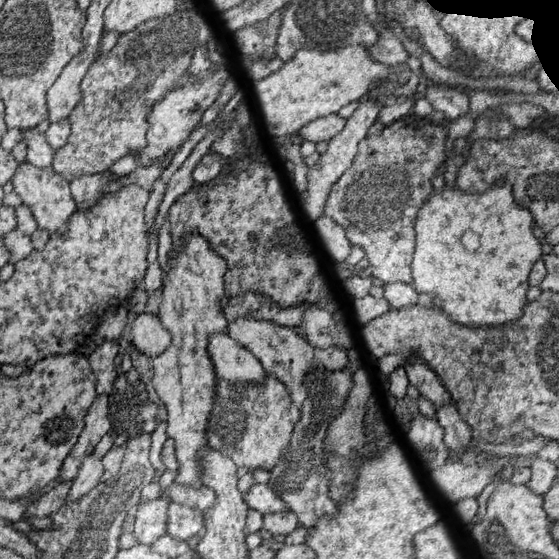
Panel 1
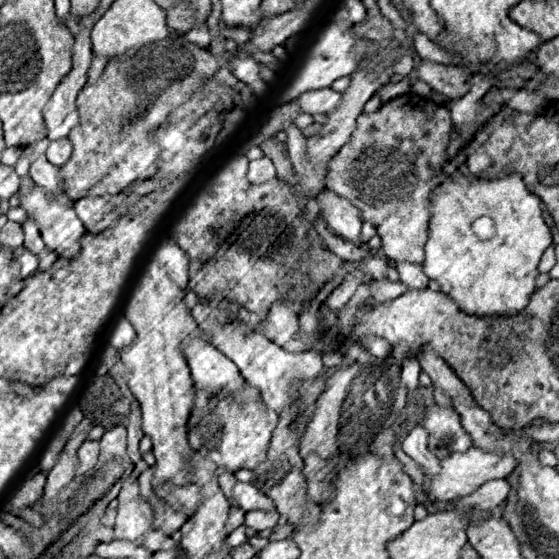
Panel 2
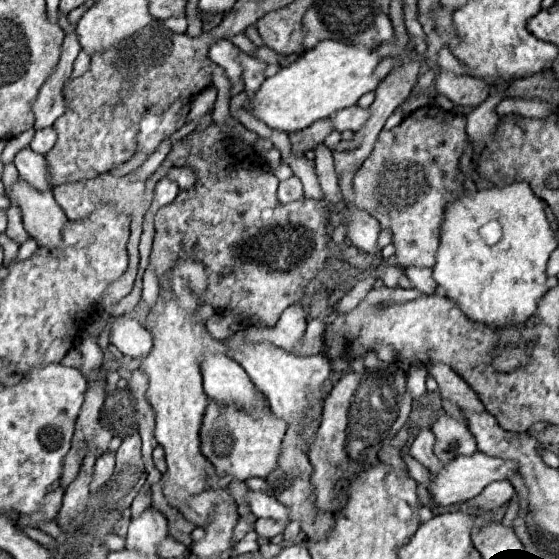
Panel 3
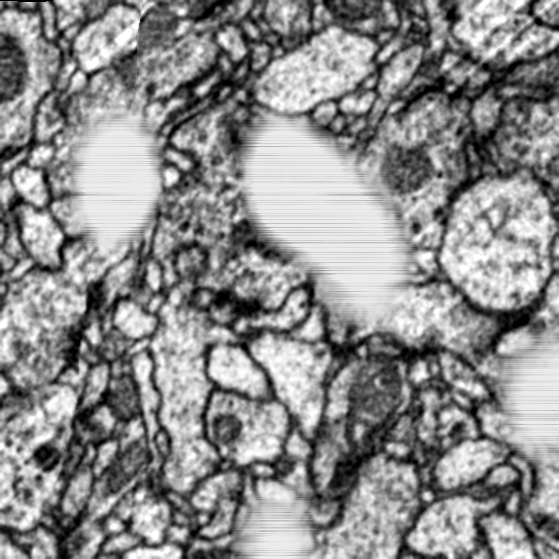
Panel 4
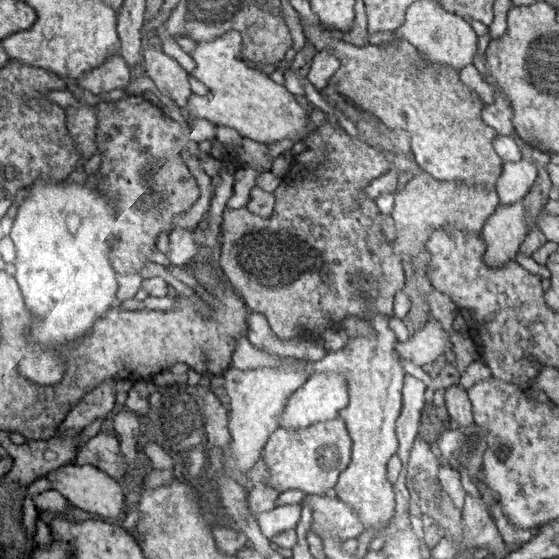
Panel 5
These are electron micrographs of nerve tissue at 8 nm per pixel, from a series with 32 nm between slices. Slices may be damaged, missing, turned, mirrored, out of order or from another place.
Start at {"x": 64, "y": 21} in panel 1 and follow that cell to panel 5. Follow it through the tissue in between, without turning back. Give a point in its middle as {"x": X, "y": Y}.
{"x": 537, "y": 66}

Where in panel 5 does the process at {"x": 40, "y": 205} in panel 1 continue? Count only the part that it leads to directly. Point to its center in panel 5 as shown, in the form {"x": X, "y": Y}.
{"x": 503, "y": 231}

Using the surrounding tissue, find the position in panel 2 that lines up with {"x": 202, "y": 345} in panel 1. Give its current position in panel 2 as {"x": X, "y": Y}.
{"x": 171, "y": 344}

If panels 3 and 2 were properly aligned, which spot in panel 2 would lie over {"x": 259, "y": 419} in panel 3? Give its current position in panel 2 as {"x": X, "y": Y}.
{"x": 250, "y": 413}

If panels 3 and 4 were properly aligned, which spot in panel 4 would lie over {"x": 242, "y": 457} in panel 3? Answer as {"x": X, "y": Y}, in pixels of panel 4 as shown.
{"x": 246, "y": 441}

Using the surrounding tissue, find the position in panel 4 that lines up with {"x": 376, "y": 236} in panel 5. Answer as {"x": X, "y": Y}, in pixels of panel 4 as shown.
{"x": 180, "y": 210}

